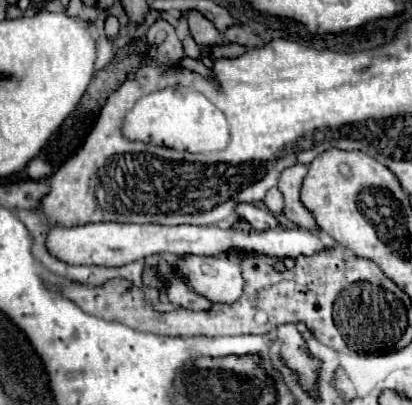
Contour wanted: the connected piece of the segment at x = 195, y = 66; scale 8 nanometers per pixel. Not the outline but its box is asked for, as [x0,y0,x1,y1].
[180,57,210,77]

